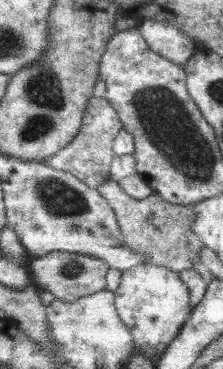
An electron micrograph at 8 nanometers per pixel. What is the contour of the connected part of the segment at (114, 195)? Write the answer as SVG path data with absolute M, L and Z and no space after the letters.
M113 180L101 183L96 189L114 210L127 248L136 254L141 253L146 258L144 263L164 266L177 273L193 270L193 260L198 258L198 252L205 246L200 236L191 230L191 223L196 217L192 207L167 202L157 194L142 200L132 198Z

